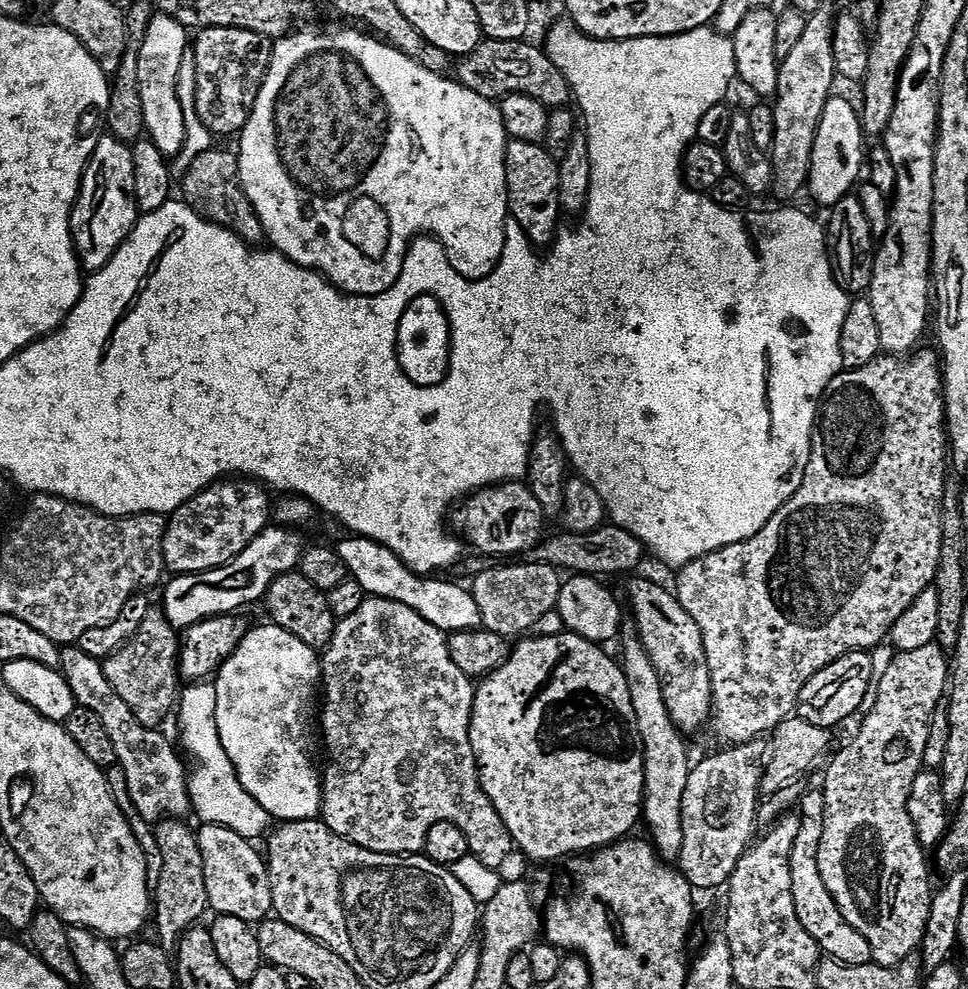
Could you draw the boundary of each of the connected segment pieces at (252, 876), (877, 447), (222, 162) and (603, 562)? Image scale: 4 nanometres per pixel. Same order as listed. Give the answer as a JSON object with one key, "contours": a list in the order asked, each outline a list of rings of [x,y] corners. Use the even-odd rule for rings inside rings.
{"contours":[[[[205,824],[198,832],[198,846],[202,850],[202,866],[206,870],[206,894],[213,913],[242,918],[250,925],[273,915],[272,883],[268,877],[265,857],[255,852],[253,841],[243,840],[234,830],[217,824]]],[[[916,350],[907,358],[882,354],[874,362],[861,368],[841,370],[826,386],[824,399],[818,405],[816,425],[812,431],[812,449],[802,486],[786,503],[754,534],[754,538],[738,542],[734,546],[719,548],[679,569],[674,587],[676,601],[698,622],[702,630],[702,642],[706,646],[706,662],[710,666],[712,683],[712,719],[710,728],[716,731],[721,745],[745,744],[767,737],[783,720],[795,713],[796,703],[802,694],[802,686],[818,674],[830,662],[842,658],[847,652],[873,650],[889,639],[892,627],[915,599],[931,588],[938,574],[942,549],[942,510],[944,487],[950,481],[950,453],[948,430],[944,420],[944,373],[942,360],[935,351]]],[[[211,150],[194,160],[191,168],[183,173],[184,196],[189,208],[203,216],[212,224],[230,230],[238,238],[253,246],[265,243],[264,227],[250,202],[246,198],[244,187],[240,184],[240,162],[235,151],[218,152]]],[[[611,522],[596,528],[593,532],[574,533],[565,531],[564,536],[552,536],[541,539],[540,543],[530,553],[531,563],[548,564],[551,568],[559,570],[564,574],[575,574],[577,576],[595,576],[597,578],[608,578],[604,576],[624,576],[632,572],[646,557],[644,543],[630,530],[622,530],[618,525]]]]}

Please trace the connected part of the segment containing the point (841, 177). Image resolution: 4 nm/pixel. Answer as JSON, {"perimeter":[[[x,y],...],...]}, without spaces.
{"perimeter":[[[844,96],[828,97],[826,110],[822,110],[822,122],[818,122],[818,134],[814,138],[814,154],[808,175],[807,191],[820,204],[831,206],[846,198],[857,187],[866,168],[866,137],[860,124],[860,114],[855,103]]]}

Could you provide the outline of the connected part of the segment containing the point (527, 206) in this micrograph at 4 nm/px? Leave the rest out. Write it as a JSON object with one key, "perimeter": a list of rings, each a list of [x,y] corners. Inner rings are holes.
{"perimeter":[[[509,139],[506,150],[506,186],[508,187],[508,210],[511,219],[526,234],[534,246],[548,246],[555,241],[561,227],[560,195],[558,194],[558,161],[548,153],[543,143],[522,142]]]}

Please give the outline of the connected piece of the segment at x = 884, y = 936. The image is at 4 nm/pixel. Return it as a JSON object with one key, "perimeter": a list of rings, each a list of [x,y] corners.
{"perimeter":[[[935,642],[919,647],[918,650],[897,651],[894,656],[893,660],[885,666],[884,673],[881,676],[879,673],[878,679],[875,681],[874,699],[871,701],[872,709],[870,709],[870,704],[867,711],[863,713],[864,721],[861,722],[856,737],[836,757],[834,757],[835,755],[831,757],[832,765],[829,766],[828,773],[824,776],[824,785],[822,785],[826,798],[826,826],[822,830],[822,842],[818,846],[818,870],[822,870],[822,882],[826,882],[826,890],[830,890],[834,902],[838,902],[838,910],[842,910],[842,918],[846,918],[846,922],[850,922],[850,926],[854,926],[854,930],[858,930],[858,934],[862,934],[862,938],[866,938],[866,942],[870,942],[872,963],[882,966],[898,966],[898,962],[905,960],[911,952],[917,951],[926,930],[926,918],[930,918],[930,902],[934,883],[932,884],[931,878],[928,877],[928,860],[924,857],[927,856],[926,850],[918,842],[914,822],[910,822],[908,799],[910,798],[910,786],[914,786],[914,778],[924,768],[926,738],[930,738],[930,722],[934,710],[945,699],[950,671],[949,653],[941,650]]]}

